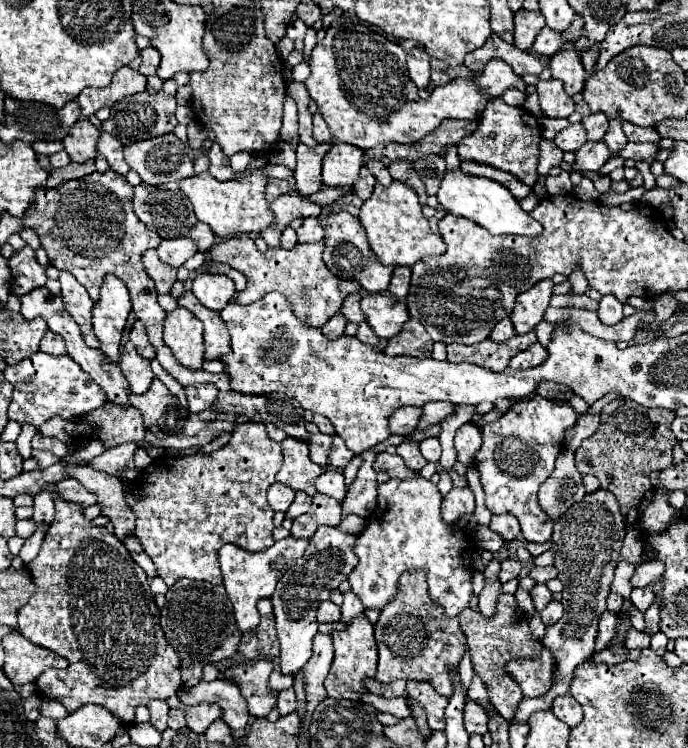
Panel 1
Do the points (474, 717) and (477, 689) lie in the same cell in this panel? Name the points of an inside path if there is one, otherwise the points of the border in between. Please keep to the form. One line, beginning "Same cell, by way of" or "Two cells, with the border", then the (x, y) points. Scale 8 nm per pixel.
Two cells, with the border (468, 700), (474, 701), (477, 705), (480, 705), (484, 709), (484, 712), (490, 718)

